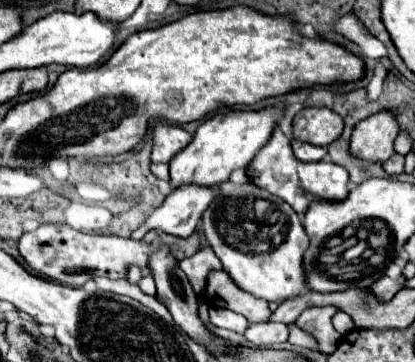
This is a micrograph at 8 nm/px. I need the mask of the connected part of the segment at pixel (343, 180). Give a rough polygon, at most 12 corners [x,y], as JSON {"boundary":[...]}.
{"boundary":[[278,126],[248,176],[300,216],[348,198],[348,172],[300,162]]}

